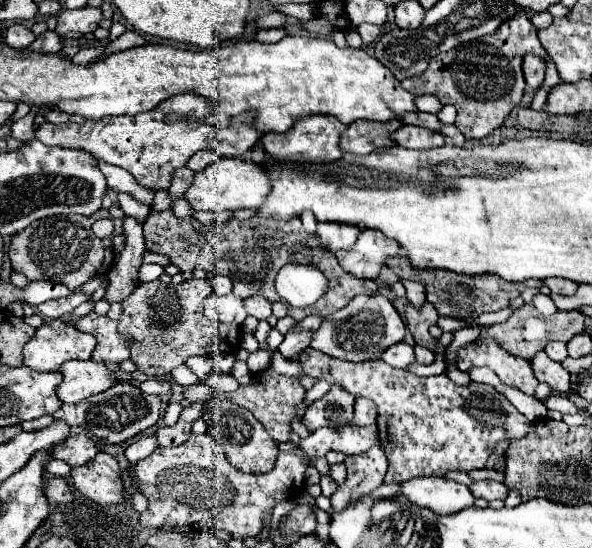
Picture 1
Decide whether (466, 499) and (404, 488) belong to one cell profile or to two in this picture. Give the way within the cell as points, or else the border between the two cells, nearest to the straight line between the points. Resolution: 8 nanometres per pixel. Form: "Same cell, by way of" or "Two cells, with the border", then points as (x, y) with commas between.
Same cell, by way of (435, 498)

